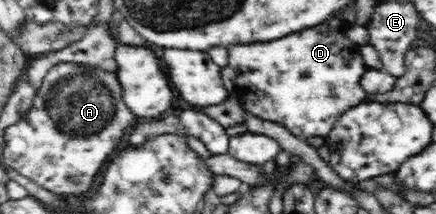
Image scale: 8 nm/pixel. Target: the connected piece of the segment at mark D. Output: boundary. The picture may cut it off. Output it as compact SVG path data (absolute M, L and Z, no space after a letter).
M328 18L327 22L312 25L311 28L294 32L268 43L253 43L228 47L229 66L236 70L235 86L243 89L240 101L245 110L251 114L281 123L291 131L293 136L306 140L311 136L326 137L339 116L349 108L363 102L367 93L363 91L360 80L368 66L360 53L361 46L355 46L343 32L349 28L337 18Z

